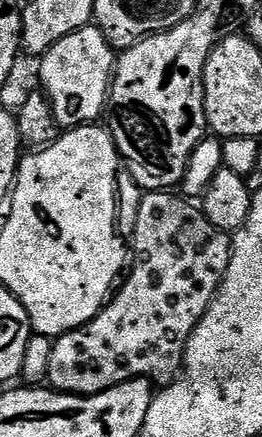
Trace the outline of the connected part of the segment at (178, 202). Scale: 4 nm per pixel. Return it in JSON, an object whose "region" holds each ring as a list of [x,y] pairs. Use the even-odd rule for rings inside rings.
{"region":[[[175,192],[147,193],[139,199],[133,239],[133,261],[130,263],[129,273],[122,279],[121,285],[97,317],[54,339],[55,347],[47,373],[50,389],[64,394],[100,394],[134,378],[146,378],[155,384],[167,384],[183,368],[183,357],[189,340],[210,308],[219,285],[223,283],[223,274],[229,268],[232,239],[228,231],[219,230],[209,224],[202,209],[186,197],[178,193],[175,195]]]}

